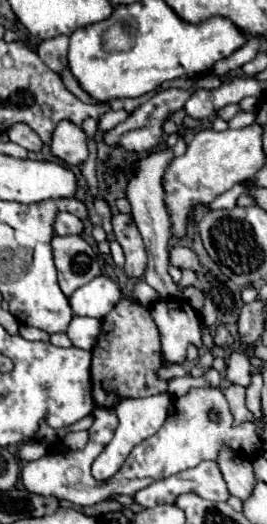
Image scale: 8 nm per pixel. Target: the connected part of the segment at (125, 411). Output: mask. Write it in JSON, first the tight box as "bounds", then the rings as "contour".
{"bounds":[105,395,171,451],"contour":[[[169,395],[123,399],[115,407],[115,413],[119,417],[119,427],[111,443],[105,447],[105,451],[127,449],[127,437],[143,437],[143,433],[157,433],[159,427],[163,427],[169,403],[171,403]]]}

